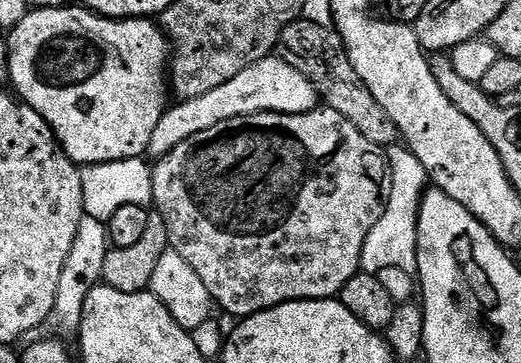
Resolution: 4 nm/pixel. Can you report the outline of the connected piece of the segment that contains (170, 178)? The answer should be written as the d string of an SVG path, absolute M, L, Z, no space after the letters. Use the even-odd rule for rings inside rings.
M316 109L309 113L305 113L304 115L277 115L274 111L265 111L261 115L242 115L241 117L233 117L229 121L221 121L217 125L213 125L213 129L205 129L201 133L197 133L193 137L181 141L181 145L177 145L177 149L173 149L168 155L163 156L162 159L154 164L152 170L153 203L161 214L163 214L165 221L167 222L167 228L171 234L171 241L169 244L170 250L181 253L181 257L185 257L185 261L189 261L189 265L193 265L193 270L197 273L197 277L201 277L201 281L205 281L205 289L209 289L214 306L218 308L218 310L220 307L221 310L228 311L231 315L246 317L249 315L256 315L262 311L268 311L282 303L292 303L298 299L333 299L338 296L342 287L347 284L354 275L360 274L362 247L365 245L365 239L369 237L370 230L377 225L377 221L381 220L381 215L383 213L385 188L389 183L387 151L384 150L384 148L377 146L373 141L369 141L369 137L365 137L365 133L361 133L348 119L340 119L338 117L326 119L321 112L322 110Z

